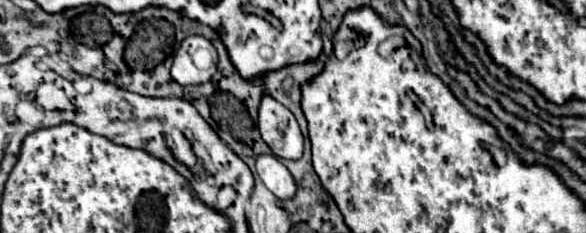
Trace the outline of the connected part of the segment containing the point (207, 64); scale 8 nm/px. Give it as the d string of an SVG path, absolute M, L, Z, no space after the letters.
M189 36L181 42L171 64L171 78L181 86L209 82L217 70L217 52L203 36Z

